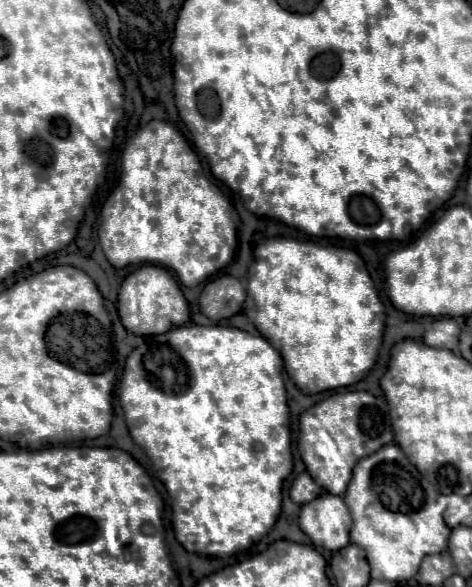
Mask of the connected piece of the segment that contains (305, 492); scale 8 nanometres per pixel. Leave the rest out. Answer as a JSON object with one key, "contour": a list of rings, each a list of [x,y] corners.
{"contour":[[[301,473],[289,489],[289,495],[297,505],[309,503],[309,501],[313,501],[313,497],[319,497],[321,493],[323,493],[323,489],[309,477],[309,473]]]}

